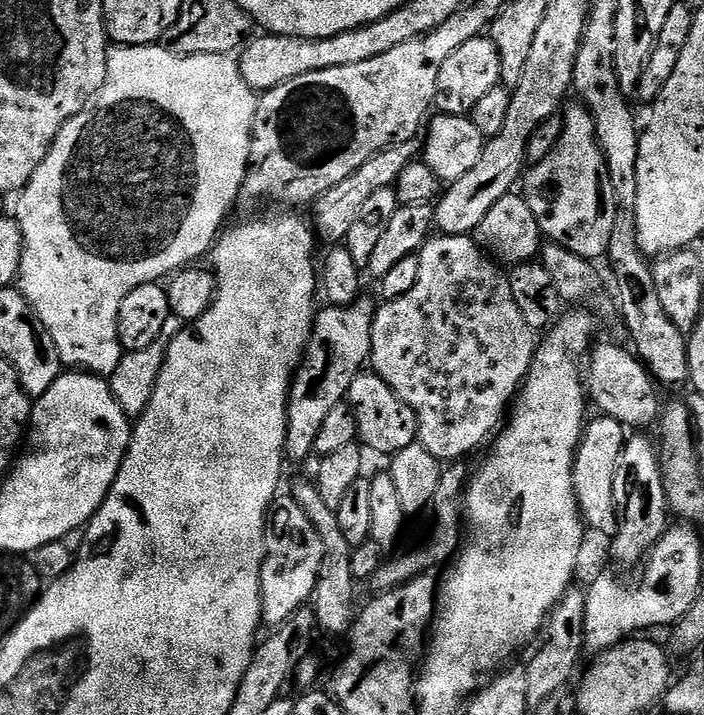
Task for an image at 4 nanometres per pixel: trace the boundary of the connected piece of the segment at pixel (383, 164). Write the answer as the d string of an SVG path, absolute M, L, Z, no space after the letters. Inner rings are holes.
M407 140L404 144L394 144L390 148L383 148L370 162L358 166L350 178L338 182L326 194L322 194L314 201L316 208L316 220L314 219L314 231L321 241L325 240L325 245L336 246L341 242L347 241L352 223L358 218L358 214L363 209L367 200L369 200L377 190L391 188L396 183L398 174L406 168L412 161L421 155L422 148L416 140Z

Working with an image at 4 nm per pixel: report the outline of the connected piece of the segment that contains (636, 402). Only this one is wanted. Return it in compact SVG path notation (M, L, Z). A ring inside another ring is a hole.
M600 344L587 353L582 379L586 396L593 405L600 407L603 415L614 418L628 430L644 430L647 424L655 425L660 415L662 399L656 391L658 385L645 368L635 351L616 344Z

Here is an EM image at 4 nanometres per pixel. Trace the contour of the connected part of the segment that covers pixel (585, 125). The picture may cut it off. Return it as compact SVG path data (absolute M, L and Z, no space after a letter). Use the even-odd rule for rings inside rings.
M576 102L576 105L572 109L569 107L567 111L563 113L562 119L564 122L564 129L560 135L559 142L554 146L554 150L545 160L538 162L537 164L531 165L527 169L526 175L522 180L522 188L524 184L524 189L522 189L522 195L525 200L527 200L530 210L534 214L534 218L538 222L541 233L549 241L560 243L566 248L566 250L574 250L574 254L578 254L582 258L591 260L593 262L599 261L599 256L603 257L607 253L608 247L610 246L610 234L614 234L614 186L610 186L610 174L606 170L606 162L604 161L604 155L602 150L598 146L596 141L596 131L594 130L594 118L592 117L591 112L584 107L583 103Z

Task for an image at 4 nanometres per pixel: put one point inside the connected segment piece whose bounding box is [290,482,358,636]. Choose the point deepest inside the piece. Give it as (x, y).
(334, 599)

